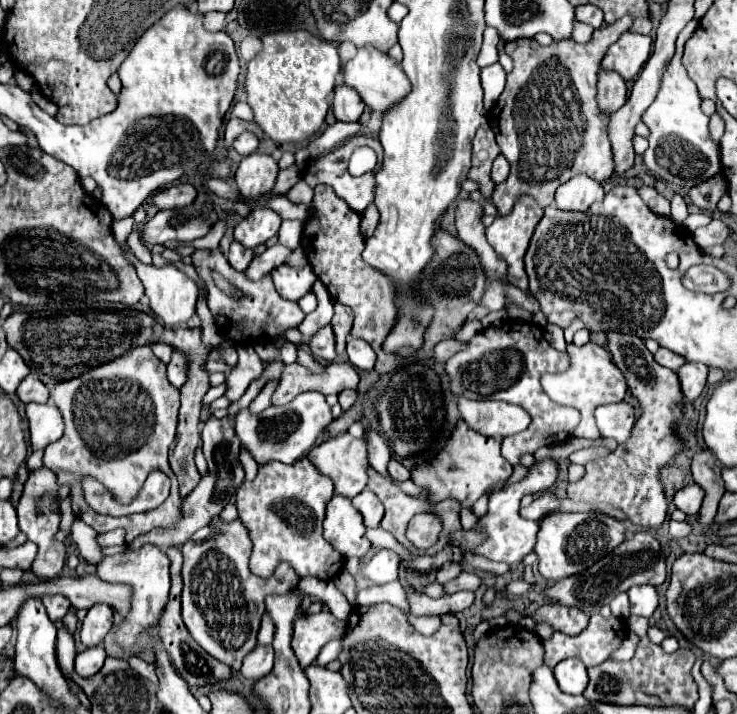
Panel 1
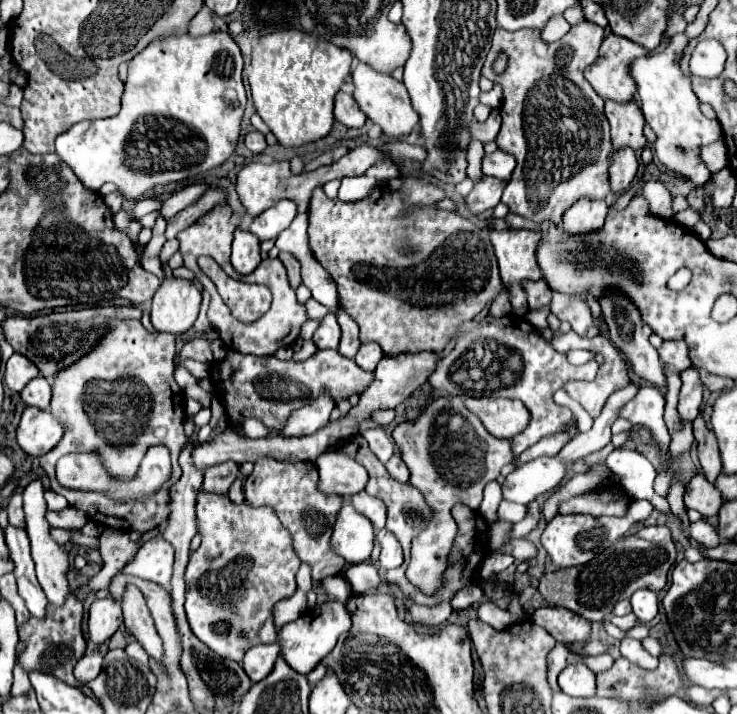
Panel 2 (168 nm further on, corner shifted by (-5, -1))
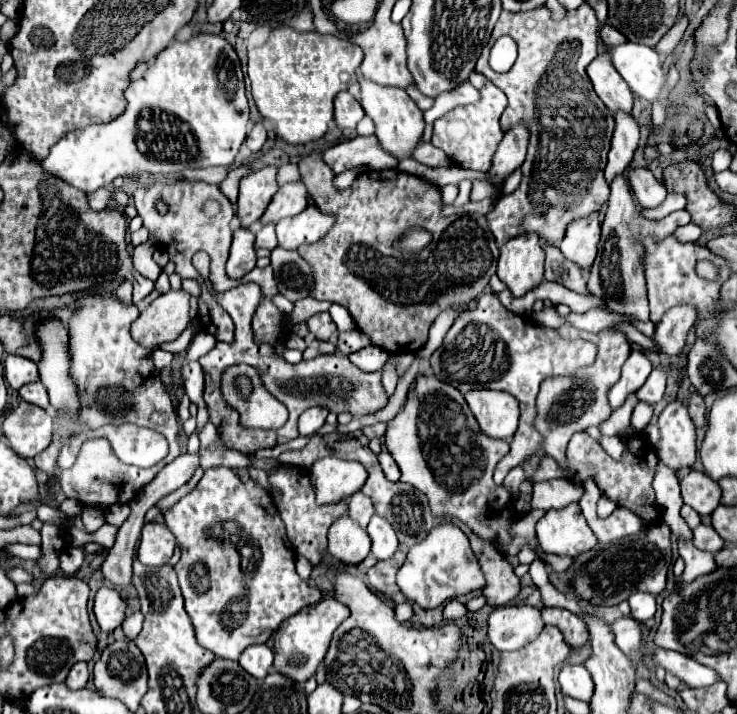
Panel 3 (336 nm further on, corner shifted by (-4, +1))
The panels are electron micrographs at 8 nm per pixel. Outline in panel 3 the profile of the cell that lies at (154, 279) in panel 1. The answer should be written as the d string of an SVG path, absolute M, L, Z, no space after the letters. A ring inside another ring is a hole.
M169 291L157 297L131 325L131 335L143 347L161 347L189 327L189 293Z

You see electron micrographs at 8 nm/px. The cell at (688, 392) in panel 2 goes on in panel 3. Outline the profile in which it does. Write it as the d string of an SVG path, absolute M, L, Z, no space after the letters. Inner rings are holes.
M673 401L657 419L659 425L659 457L673 471L691 471L697 445L695 445L695 425L687 413L687 407Z

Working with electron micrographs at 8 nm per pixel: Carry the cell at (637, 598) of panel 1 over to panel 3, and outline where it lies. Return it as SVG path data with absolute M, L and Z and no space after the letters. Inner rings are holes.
M639 591L629 597L629 605L631 605L631 617L637 619L639 623L643 623L655 615L655 597L653 595Z

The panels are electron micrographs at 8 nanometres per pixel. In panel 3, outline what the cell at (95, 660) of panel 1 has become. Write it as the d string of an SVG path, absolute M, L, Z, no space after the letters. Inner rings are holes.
M81 661L71 667L71 671L65 679L65 685L75 691L75 689L83 689L87 685L87 681L89 681L89 667L87 667L87 663Z

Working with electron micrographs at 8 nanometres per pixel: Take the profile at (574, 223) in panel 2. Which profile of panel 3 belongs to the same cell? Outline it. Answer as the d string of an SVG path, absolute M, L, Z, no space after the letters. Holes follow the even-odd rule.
M597 213L587 215L569 225L567 235L563 237L559 249L579 269L591 269L597 255L599 235L601 235L601 225L597 221Z

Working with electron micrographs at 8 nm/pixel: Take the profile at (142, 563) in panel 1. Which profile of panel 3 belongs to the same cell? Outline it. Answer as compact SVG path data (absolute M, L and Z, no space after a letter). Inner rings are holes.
M147 523L141 531L139 547L137 547L137 559L147 565L159 565L167 563L173 555L177 541L175 535L169 531L165 523Z

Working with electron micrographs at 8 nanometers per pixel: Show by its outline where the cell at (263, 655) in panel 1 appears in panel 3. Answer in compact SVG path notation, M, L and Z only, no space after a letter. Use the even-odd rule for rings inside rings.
M251 645L241 653L239 665L247 673L251 673L255 679L263 679L263 677L267 677L267 673L273 667L271 649L267 645Z

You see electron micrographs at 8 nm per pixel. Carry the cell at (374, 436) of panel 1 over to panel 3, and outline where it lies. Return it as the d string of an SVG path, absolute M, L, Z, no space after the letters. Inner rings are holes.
M385 363L383 367L383 387L387 391L387 395L391 395L395 391L395 385L397 385L397 373L395 373L395 365L393 363Z

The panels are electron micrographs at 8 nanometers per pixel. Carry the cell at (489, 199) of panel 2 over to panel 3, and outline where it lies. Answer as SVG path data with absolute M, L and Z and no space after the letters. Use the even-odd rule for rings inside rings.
M525 123L511 127L503 135L503 141L497 147L497 153L493 155L493 167L489 171L493 179L505 179L517 167L521 167L527 153L527 143L529 143L529 127Z

